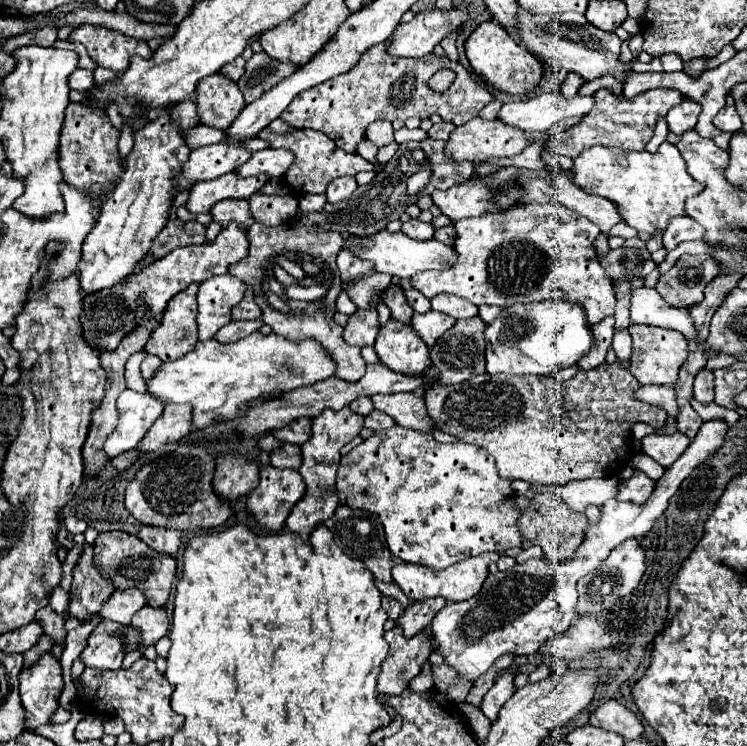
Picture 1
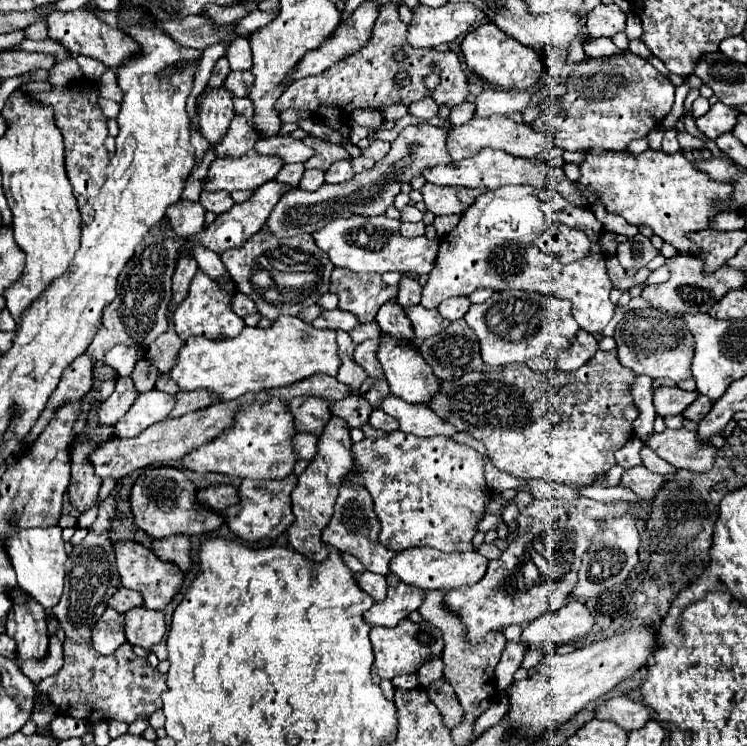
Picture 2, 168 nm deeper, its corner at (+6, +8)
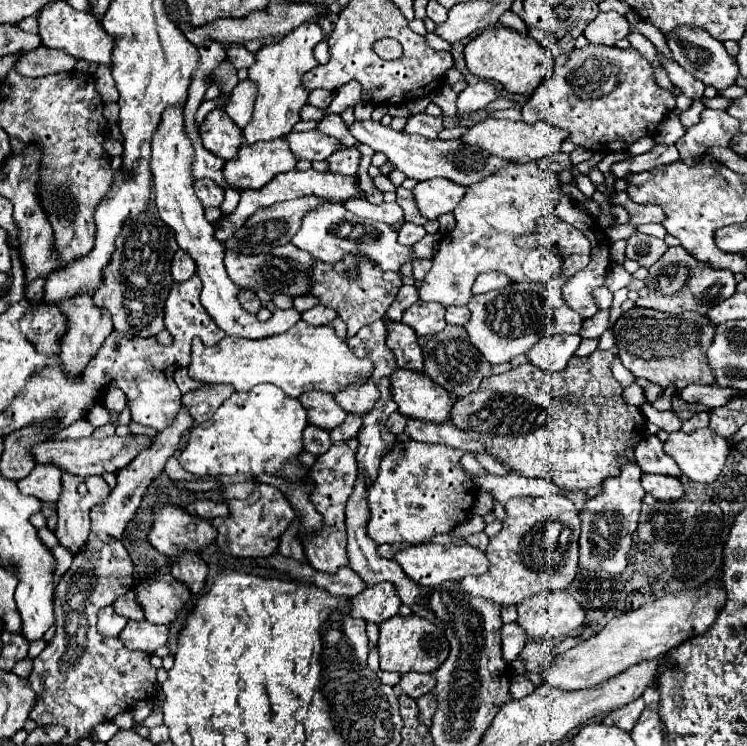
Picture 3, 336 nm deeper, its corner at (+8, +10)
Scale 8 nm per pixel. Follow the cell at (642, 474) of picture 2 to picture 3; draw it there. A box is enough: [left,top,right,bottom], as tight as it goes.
[643,474,683,500]

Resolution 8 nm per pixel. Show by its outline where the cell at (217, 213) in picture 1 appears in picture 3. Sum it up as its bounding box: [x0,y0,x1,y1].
[193,180,223,208]

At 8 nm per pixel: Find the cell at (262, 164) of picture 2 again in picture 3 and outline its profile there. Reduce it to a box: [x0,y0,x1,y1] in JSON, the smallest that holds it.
[225,138,297,188]

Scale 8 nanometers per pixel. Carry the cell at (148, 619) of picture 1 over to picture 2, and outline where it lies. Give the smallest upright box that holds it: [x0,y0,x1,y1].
[125,608,167,650]

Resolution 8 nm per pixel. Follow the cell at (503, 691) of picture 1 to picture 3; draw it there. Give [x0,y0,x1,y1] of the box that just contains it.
[501,622,525,664]

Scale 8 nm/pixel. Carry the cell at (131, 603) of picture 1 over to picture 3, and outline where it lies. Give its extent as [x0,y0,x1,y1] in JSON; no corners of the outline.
[113,590,145,620]

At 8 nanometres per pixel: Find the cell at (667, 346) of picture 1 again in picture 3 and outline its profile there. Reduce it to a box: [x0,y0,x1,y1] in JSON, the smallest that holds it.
[613,308,715,392]

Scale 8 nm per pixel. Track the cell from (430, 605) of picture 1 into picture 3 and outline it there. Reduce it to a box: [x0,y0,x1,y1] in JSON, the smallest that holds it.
[349,582,401,624]

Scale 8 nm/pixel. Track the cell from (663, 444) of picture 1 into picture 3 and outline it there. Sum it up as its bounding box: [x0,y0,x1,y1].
[665,428,731,484]

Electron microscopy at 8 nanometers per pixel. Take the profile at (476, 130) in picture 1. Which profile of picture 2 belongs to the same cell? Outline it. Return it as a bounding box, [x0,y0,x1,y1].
[447,116,553,160]

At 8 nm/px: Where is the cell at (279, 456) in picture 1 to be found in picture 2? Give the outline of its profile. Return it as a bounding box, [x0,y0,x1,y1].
[293,434,317,460]

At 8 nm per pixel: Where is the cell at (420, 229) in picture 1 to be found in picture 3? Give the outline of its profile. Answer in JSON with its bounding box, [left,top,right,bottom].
[399,222,427,246]

